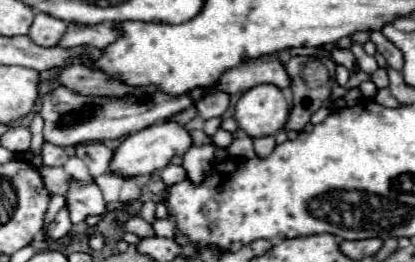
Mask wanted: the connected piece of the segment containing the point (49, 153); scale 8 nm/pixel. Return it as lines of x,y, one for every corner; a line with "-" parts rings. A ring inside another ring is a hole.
45,142
41,146
41,158
43,158
45,166
63,166
65,160
67,160
67,154
65,154
65,150
61,146

